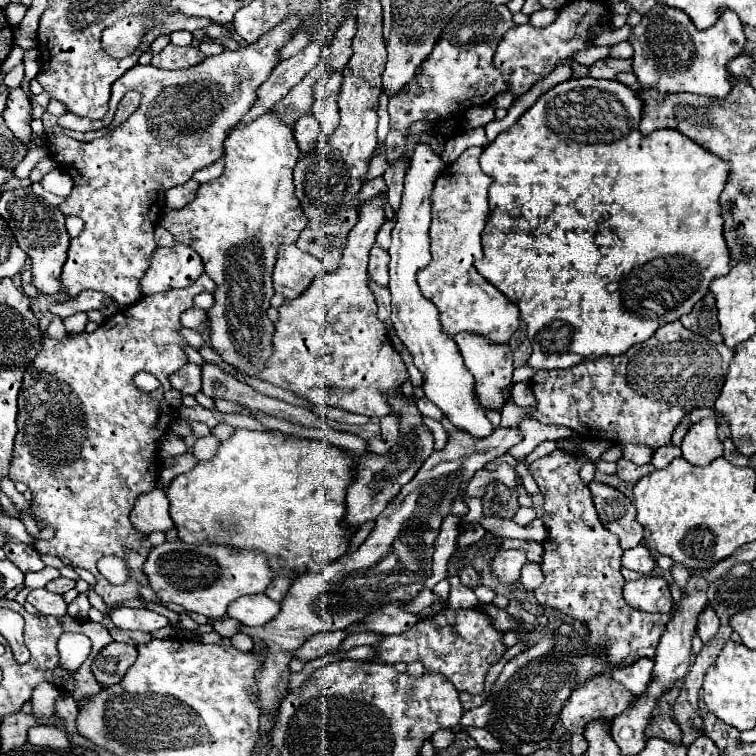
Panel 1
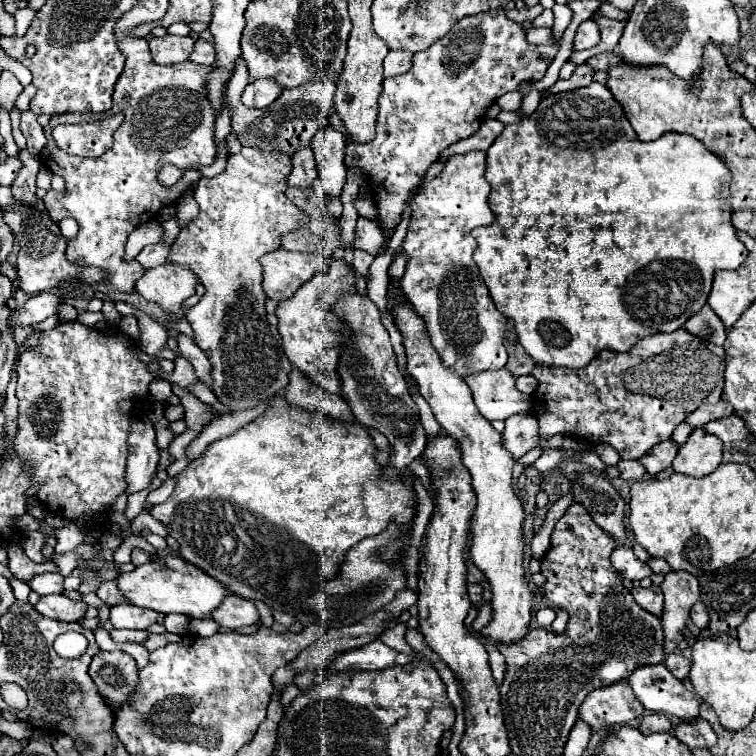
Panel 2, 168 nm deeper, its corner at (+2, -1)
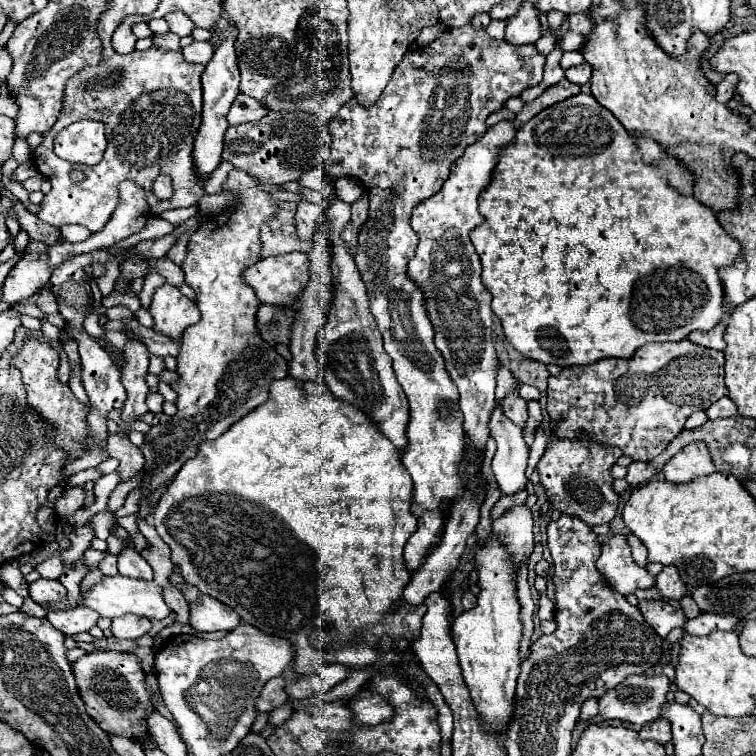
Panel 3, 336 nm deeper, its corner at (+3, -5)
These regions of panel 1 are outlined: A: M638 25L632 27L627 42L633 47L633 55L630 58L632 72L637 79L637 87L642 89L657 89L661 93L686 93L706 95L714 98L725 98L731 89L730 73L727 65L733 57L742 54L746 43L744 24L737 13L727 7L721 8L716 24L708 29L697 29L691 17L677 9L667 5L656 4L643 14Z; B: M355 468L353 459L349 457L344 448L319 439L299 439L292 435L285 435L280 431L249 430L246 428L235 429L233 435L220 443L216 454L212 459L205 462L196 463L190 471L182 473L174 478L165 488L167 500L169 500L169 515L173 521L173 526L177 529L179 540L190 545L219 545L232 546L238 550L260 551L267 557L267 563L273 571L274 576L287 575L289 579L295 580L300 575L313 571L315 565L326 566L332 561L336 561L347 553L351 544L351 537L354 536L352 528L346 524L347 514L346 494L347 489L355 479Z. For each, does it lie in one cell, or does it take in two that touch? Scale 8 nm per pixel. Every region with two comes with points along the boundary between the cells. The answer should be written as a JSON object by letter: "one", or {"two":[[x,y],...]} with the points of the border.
{"A":"one","B":"one"}

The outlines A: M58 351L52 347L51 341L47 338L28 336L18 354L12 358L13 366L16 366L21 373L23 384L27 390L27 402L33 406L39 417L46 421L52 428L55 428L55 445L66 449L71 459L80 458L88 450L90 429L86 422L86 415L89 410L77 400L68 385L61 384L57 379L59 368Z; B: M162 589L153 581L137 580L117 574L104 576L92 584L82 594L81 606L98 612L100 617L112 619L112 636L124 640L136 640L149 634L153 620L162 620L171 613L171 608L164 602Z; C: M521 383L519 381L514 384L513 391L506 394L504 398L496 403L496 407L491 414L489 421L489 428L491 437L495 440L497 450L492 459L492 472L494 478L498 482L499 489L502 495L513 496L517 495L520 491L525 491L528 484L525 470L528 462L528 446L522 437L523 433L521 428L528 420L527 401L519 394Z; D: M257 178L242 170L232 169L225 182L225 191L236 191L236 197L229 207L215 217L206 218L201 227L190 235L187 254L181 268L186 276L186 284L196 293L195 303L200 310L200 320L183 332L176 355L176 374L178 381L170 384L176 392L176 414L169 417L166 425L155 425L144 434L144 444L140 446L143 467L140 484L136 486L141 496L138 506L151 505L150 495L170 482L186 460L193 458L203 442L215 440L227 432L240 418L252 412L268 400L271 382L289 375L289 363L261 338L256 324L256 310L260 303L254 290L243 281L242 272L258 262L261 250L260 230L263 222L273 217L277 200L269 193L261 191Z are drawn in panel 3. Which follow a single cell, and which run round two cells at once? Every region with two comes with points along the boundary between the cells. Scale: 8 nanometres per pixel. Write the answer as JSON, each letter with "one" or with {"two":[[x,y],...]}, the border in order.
{"A":"one","B":{"two":[[112,619],[125,613],[131,613],[147,617],[151,621]]},"C":{"two":[[498,402],[501,406],[501,411],[521,427]]},"D":"one"}

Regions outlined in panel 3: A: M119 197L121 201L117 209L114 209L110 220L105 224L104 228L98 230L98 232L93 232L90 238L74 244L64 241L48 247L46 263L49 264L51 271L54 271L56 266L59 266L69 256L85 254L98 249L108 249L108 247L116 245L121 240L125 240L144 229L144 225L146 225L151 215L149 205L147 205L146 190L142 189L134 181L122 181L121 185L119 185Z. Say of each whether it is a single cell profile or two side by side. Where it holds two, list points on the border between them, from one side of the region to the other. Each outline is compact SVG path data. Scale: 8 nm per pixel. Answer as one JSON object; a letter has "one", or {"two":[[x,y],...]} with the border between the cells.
{"A":"one"}

